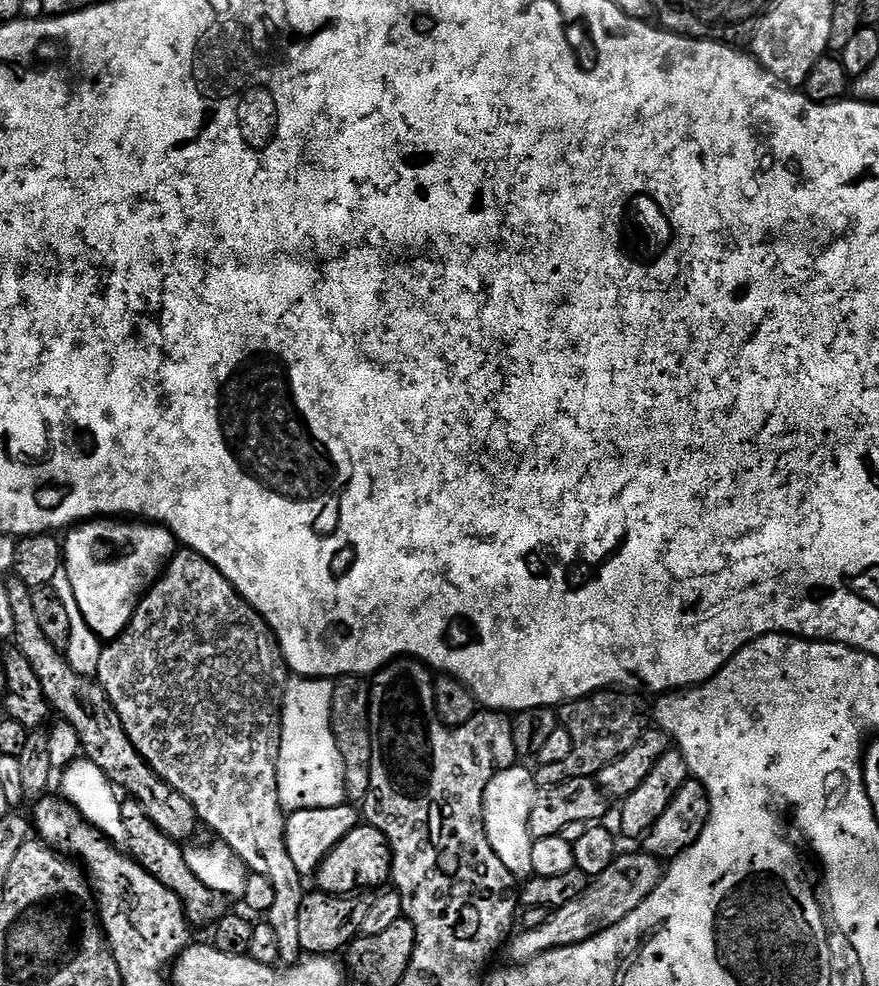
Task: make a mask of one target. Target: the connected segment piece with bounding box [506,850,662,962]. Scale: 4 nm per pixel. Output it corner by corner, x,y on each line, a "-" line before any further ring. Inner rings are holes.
643,850
632,852
629,856
617,855
616,861
589,883
582,898
574,898
574,902
555,909
542,926
521,931
521,936
513,935
506,952
513,956
513,961
523,962
533,960
535,956
541,956
555,948
586,942
610,930
610,926
622,922
622,918
638,910
638,906
642,906
642,902
646,902
646,898
660,884
661,875
661,861

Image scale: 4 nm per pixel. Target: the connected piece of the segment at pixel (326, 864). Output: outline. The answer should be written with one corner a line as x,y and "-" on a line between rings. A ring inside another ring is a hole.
361,822
346,834
346,838
342,838
342,842
338,842
338,846
334,846
334,850
330,850
330,854
326,854
316,871
314,883
319,891
331,896
356,896
371,888
383,889
391,878
392,851
386,834
370,823

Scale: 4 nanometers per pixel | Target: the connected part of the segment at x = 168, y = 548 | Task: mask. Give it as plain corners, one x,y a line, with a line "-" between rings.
97,518
81,522
63,537
62,567
69,575
78,610
94,635
101,641
111,642
127,630
136,607
140,605
140,599
163,576
165,568
177,551
176,535
169,528
165,528
163,524
133,522
128,518

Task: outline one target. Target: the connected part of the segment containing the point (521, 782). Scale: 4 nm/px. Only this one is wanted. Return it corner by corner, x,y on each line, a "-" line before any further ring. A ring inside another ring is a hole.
513,766
497,772
494,779
486,786
484,795
484,833
494,846
494,854
502,861
502,866
510,870
517,881
523,882
534,873
533,838
530,834
530,810
538,795
533,769

